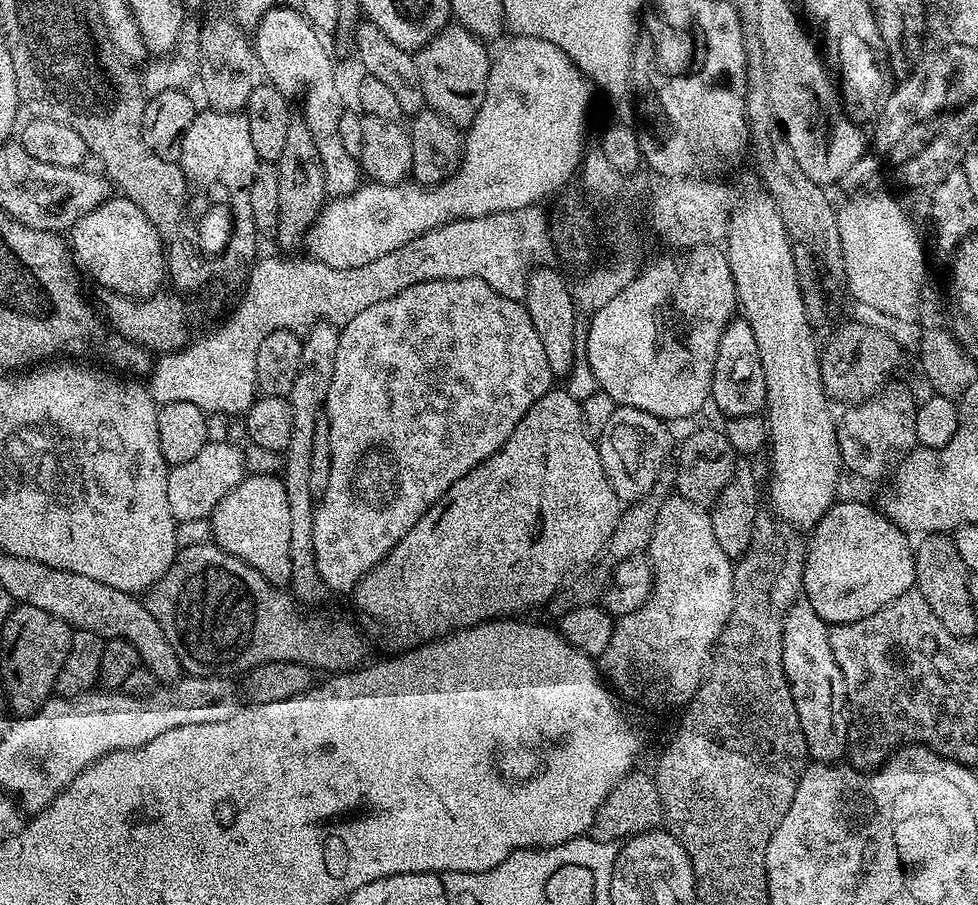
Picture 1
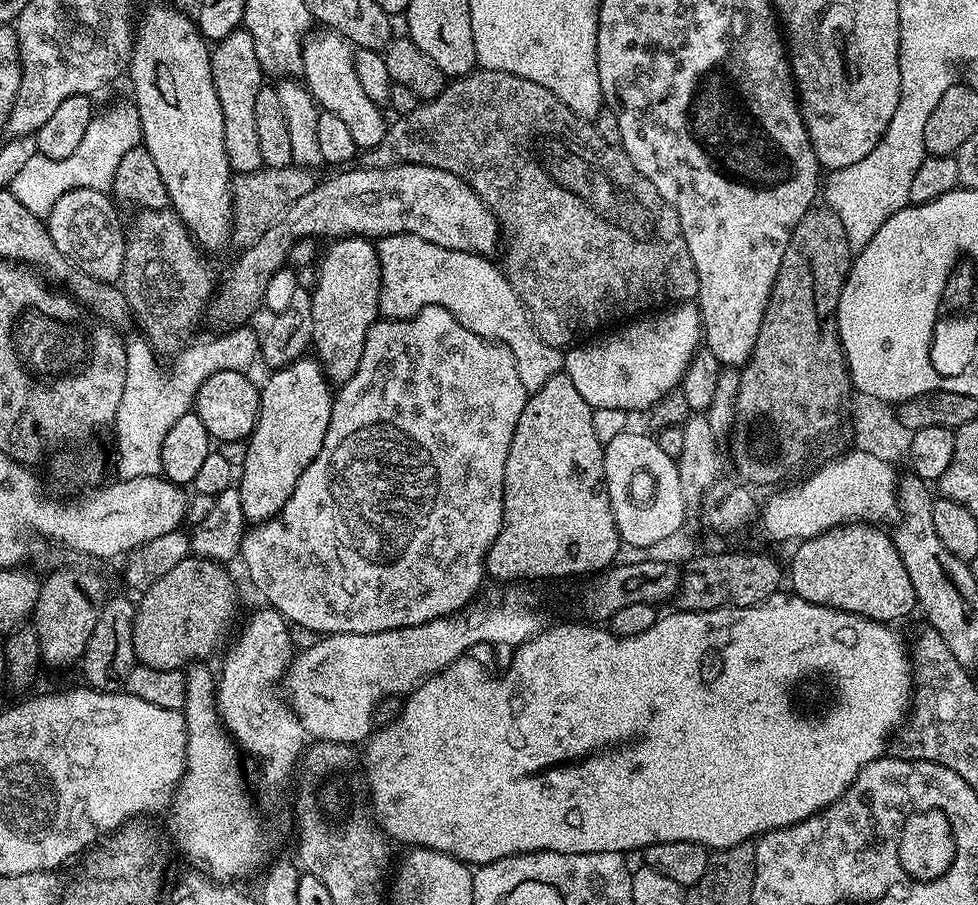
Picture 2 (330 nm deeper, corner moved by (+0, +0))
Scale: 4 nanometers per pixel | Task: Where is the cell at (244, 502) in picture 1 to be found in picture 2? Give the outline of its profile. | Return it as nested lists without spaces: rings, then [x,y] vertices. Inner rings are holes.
[[[315,358],[295,360],[271,375],[260,388],[258,422],[246,441],[246,466],[238,481],[245,521],[253,525],[271,520],[285,508],[298,486],[298,478],[302,478],[306,466],[322,450],[334,399],[324,369]]]

